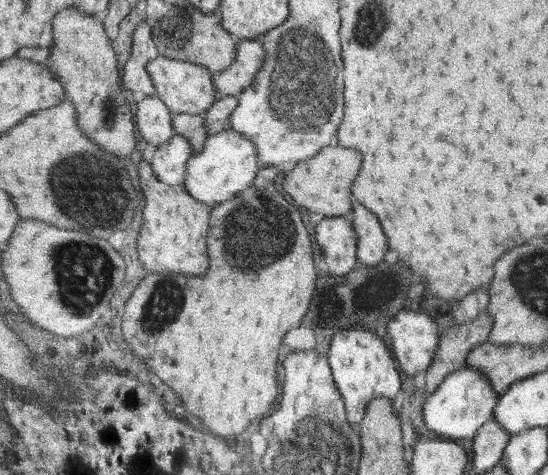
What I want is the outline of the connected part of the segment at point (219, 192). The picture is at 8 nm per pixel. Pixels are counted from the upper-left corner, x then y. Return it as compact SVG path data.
M227 128L210 135L204 150L192 155L184 183L194 198L214 208L221 202L234 200L239 192L252 187L260 169L259 150L255 142L246 135Z

